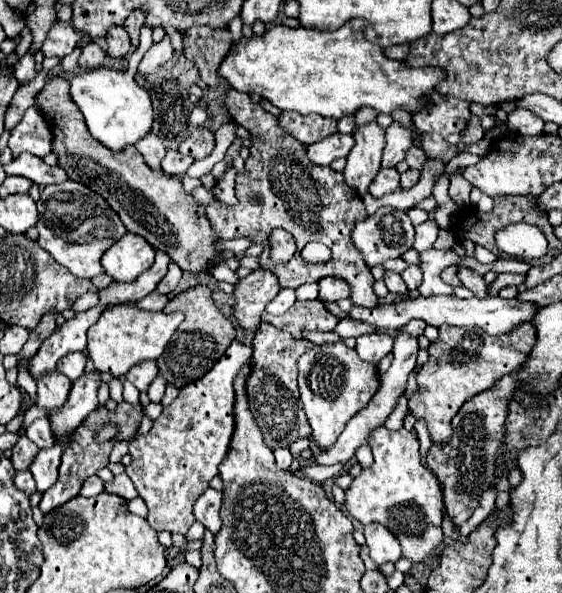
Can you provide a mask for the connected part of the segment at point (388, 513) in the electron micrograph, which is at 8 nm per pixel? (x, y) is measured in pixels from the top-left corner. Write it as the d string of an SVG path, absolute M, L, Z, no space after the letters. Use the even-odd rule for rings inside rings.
M384 425L376 427L368 443L374 453L374 463L352 481L346 493L346 509L362 525L382 523L400 541L402 555L414 563L430 557L442 541L442 489L434 473L424 469L418 459L418 439L406 431L390 431Z

